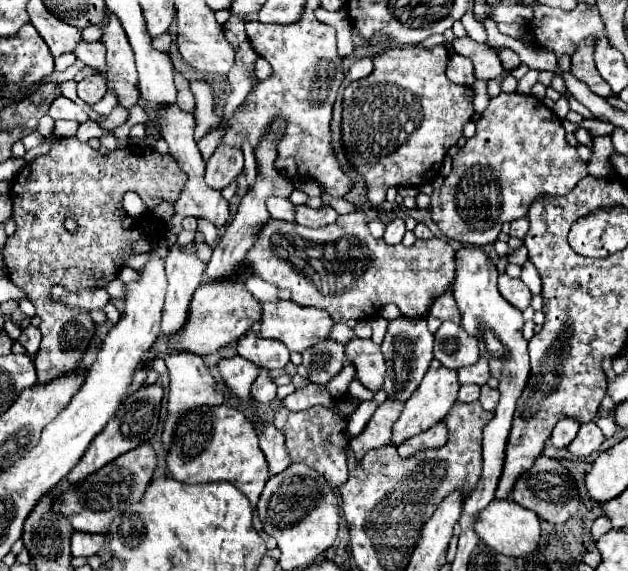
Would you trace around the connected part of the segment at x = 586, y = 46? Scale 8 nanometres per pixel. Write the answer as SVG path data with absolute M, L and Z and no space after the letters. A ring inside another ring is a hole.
M581 42L577 46L575 54L571 56L571 74L577 76L581 82L585 82L593 94L607 98L611 94L611 86L597 74L595 62L593 62L593 42Z

